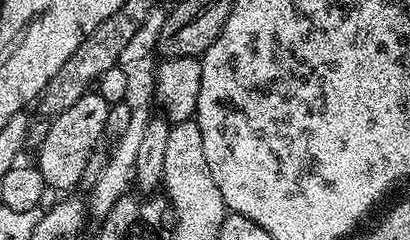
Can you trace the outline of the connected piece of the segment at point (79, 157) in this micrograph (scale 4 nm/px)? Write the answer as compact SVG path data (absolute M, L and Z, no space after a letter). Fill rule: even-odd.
M93 91L82 95L78 103L66 107L66 111L51 118L52 126L44 133L44 142L40 145L40 161L38 160L42 179L49 190L72 189L83 179L96 144L99 143L100 137L105 136L108 106L108 101L102 99L99 91Z

